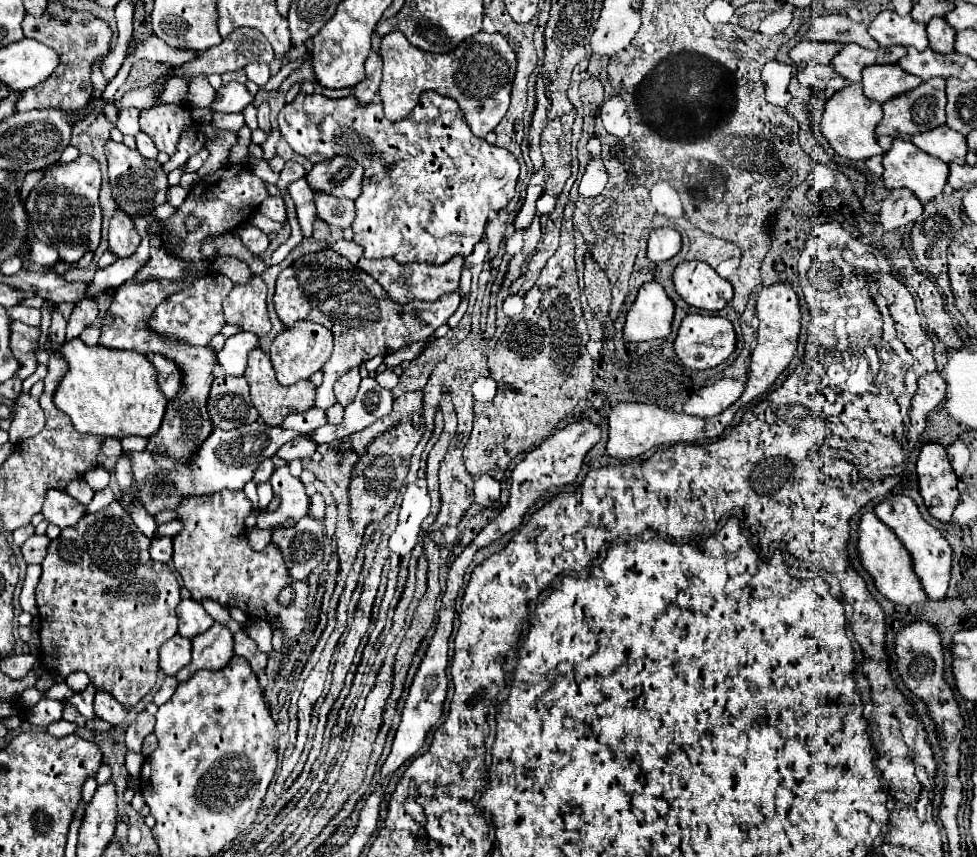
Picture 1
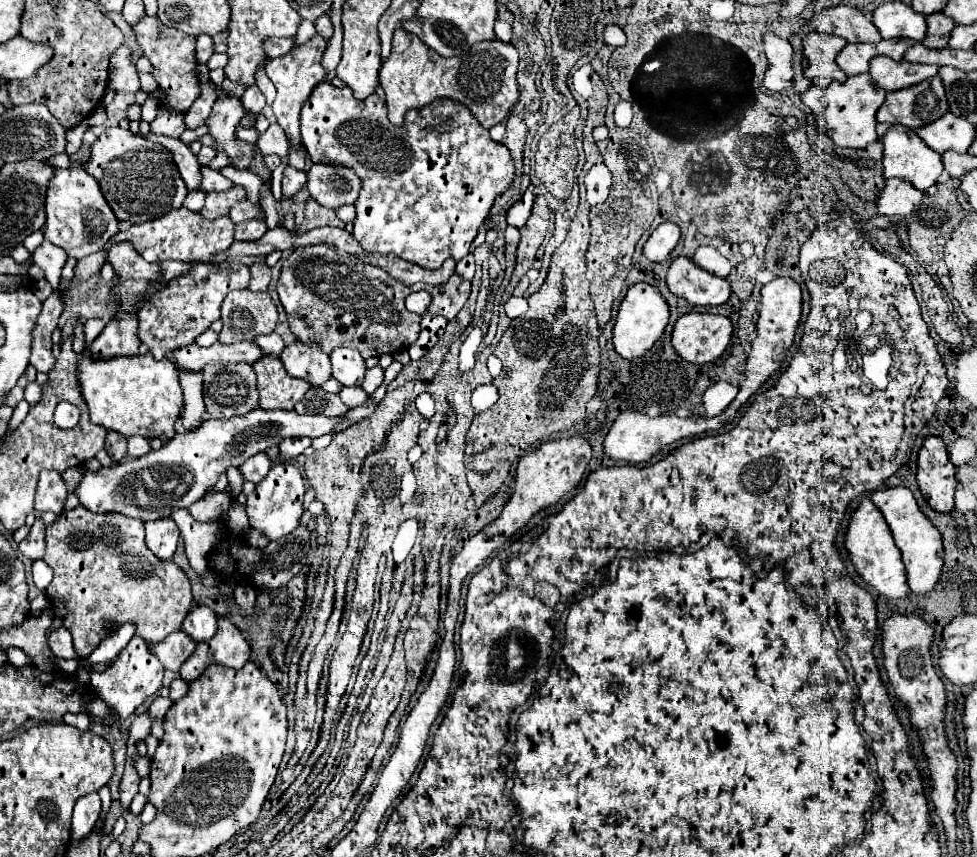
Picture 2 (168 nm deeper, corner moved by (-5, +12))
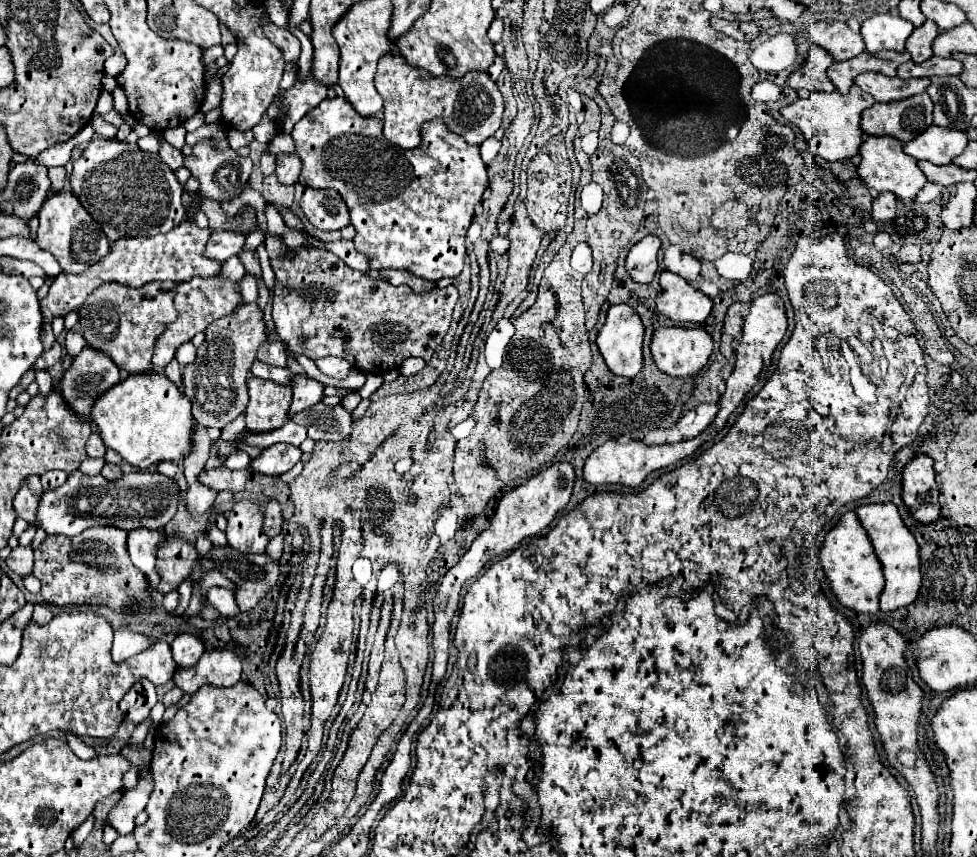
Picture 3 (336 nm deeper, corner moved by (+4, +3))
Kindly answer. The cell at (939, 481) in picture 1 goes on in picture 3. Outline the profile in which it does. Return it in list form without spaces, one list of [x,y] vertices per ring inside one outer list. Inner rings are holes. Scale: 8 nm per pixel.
[[[926,454],[914,456],[902,474],[902,500],[918,522],[930,524],[940,518],[938,484],[932,468],[934,460]]]

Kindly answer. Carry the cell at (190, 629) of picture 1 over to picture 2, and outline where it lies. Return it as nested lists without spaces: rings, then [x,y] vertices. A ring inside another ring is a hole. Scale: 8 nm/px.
[[[199,605],[195,607],[183,621],[183,627],[181,627],[195,643],[203,643],[203,641],[209,641],[215,633],[217,633],[217,615],[205,607],[205,605]]]

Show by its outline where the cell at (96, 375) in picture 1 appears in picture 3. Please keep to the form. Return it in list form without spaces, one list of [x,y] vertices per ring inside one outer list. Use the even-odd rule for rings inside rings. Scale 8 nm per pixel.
[[[146,372],[130,374],[100,394],[92,406],[90,420],[96,424],[106,448],[116,450],[126,462],[140,470],[150,468],[160,460],[176,460],[186,456],[194,418],[190,400],[164,374]]]

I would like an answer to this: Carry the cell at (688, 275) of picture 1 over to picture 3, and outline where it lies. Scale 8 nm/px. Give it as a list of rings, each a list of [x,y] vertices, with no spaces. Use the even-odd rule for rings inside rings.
[[[662,270],[656,308],[676,322],[704,322],[712,312],[712,298],[692,288],[678,274]]]

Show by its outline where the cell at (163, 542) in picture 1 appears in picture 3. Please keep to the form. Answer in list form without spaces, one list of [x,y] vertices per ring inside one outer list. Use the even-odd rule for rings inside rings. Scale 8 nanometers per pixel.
[[[134,530],[128,532],[128,552],[138,570],[142,570],[152,586],[160,584],[160,574],[156,570],[158,548],[164,544],[164,534],[160,530]]]

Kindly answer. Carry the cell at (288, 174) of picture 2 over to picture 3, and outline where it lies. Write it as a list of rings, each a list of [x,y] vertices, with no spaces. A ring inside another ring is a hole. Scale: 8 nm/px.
[[[278,154],[276,156],[278,166],[276,166],[276,178],[280,184],[294,184],[298,180],[302,162],[296,154]]]

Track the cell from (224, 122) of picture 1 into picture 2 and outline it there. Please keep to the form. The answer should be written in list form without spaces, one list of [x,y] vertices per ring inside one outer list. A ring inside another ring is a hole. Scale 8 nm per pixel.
[[[206,125],[194,129],[193,131],[189,131],[192,129],[186,129],[186,130],[187,131],[184,131],[183,134],[181,135],[180,140],[183,141],[183,143],[185,143],[185,145],[187,146],[190,146],[194,140],[202,137],[205,134],[208,134],[209,132]]]

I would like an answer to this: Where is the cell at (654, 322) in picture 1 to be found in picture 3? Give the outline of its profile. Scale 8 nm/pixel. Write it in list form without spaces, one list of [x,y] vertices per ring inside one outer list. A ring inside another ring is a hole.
[[[628,304],[610,306],[606,324],[602,326],[602,330],[600,330],[598,338],[596,338],[598,350],[600,350],[606,366],[618,376],[628,376],[628,378],[636,376],[644,366],[642,342],[644,342],[644,324],[640,320],[640,314],[634,308],[630,308]]]

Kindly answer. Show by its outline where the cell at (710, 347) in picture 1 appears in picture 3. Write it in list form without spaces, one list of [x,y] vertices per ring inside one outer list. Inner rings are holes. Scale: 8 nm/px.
[[[664,326],[654,332],[650,350],[656,366],[664,374],[692,376],[706,366],[714,342],[702,328]]]

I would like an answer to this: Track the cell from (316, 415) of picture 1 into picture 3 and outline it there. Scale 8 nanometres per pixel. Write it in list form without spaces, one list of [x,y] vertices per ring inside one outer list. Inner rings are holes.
[[[318,402],[300,414],[292,414],[290,420],[296,424],[306,426],[308,438],[312,440],[332,440],[338,442],[342,438],[350,436],[352,430],[352,418],[350,412],[342,410],[342,406],[326,406],[324,402]]]

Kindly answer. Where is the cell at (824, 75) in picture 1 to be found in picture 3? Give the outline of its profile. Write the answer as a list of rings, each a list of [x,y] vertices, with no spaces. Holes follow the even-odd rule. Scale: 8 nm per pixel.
[[[812,44],[810,46],[810,56],[802,64],[802,68],[798,68],[796,72],[792,72],[788,76],[788,86],[794,88],[794,90],[808,88],[808,90],[832,92],[834,86],[832,86],[832,82],[826,74],[830,64],[834,64],[834,58],[822,46]]]

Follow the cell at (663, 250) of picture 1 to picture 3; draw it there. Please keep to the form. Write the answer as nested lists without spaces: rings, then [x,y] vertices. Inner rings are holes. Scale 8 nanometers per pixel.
[[[646,236],[644,240],[632,246],[632,250],[626,256],[626,270],[632,276],[632,280],[640,284],[652,282],[658,270],[658,250],[660,250],[658,236]]]

